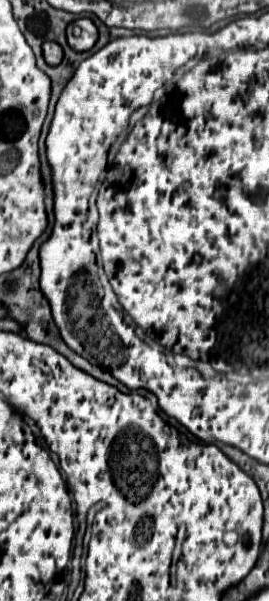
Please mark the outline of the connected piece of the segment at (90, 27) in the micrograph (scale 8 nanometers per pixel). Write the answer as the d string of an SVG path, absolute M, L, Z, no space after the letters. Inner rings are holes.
M78 18L78 20L74 20L70 24L70 28L68 28L68 44L74 50L86 52L86 50L90 50L96 44L96 40L98 40L98 28L94 26L94 22L90 18ZM74 26L80 26L82 28L82 34L80 36L74 36L72 34L72 28Z

